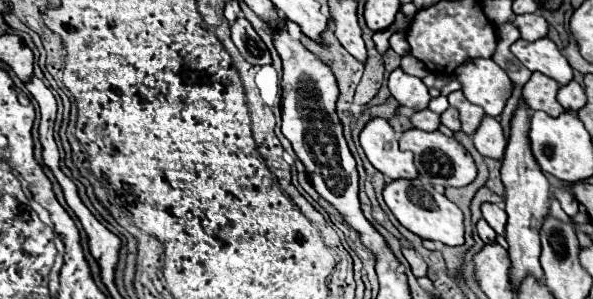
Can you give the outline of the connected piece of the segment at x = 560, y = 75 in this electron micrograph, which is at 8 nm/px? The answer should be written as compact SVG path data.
M521 38L511 46L511 52L531 72L543 72L559 82L559 86L565 86L573 80L573 68L549 38L541 38L537 42L527 42Z

